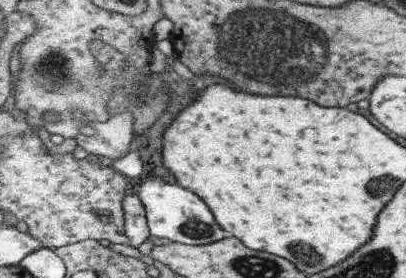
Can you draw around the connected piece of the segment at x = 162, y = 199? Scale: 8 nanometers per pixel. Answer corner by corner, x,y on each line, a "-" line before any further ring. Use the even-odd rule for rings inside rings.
149,176
139,185
138,196
147,212
150,237
136,247
142,255
152,253
153,245
158,238
187,245
209,245
231,235
219,225
218,221
215,221
211,209
199,195
191,193
189,189
183,189
178,184
171,185
158,176

